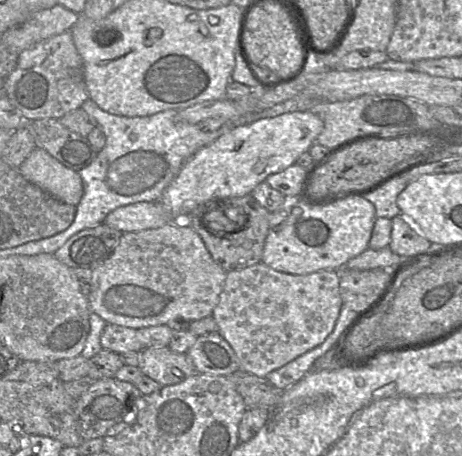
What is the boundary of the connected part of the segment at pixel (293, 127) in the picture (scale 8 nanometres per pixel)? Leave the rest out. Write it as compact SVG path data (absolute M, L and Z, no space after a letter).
M310 110L283 113L235 126L188 159L160 201L171 210L174 220L184 220L200 204L250 194L269 175L295 164L297 158L316 142L323 128L322 119Z

